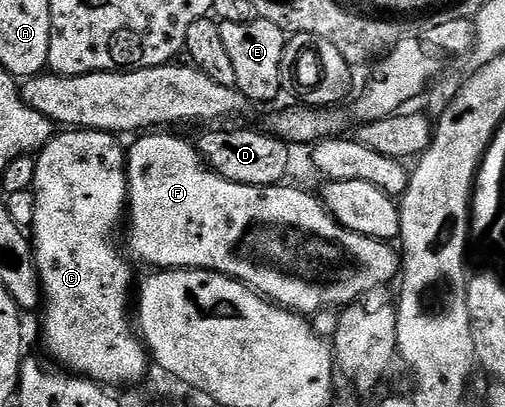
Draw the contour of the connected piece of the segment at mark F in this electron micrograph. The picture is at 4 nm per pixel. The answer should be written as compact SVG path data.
M147 132L136 140L126 151L127 156L127 189L129 191L129 226L131 231L127 234L127 246L132 259L140 258L148 262L151 268L159 270L215 270L230 278L236 278L238 282L244 282L250 290L272 301L284 310L293 310L296 314L314 316L321 310L332 308L346 308L363 300L370 290L383 286L400 277L401 258L398 253L390 250L386 241L378 238L370 238L364 234L358 234L352 230L346 230L343 225L327 210L318 197L306 194L295 186L280 184L277 186L250 186L249 184L233 184L233 180L225 180L217 172L213 172L203 161L194 141L186 142L171 132Z

